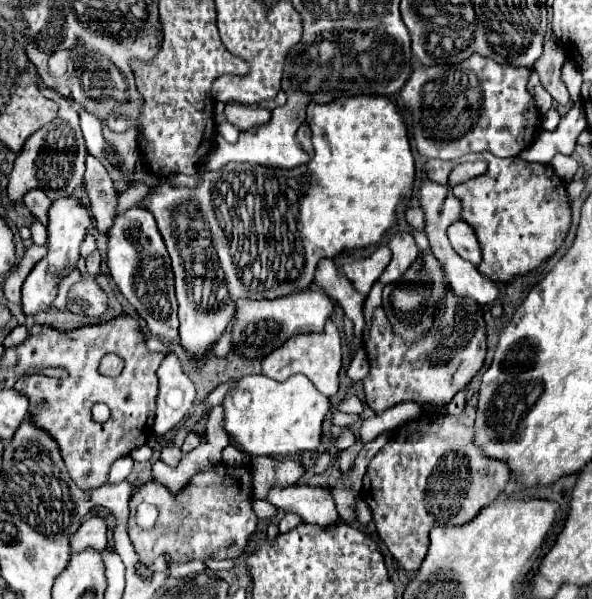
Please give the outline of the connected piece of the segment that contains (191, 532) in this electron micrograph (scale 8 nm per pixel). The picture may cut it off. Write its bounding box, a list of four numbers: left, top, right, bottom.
[128,464,256,564]

